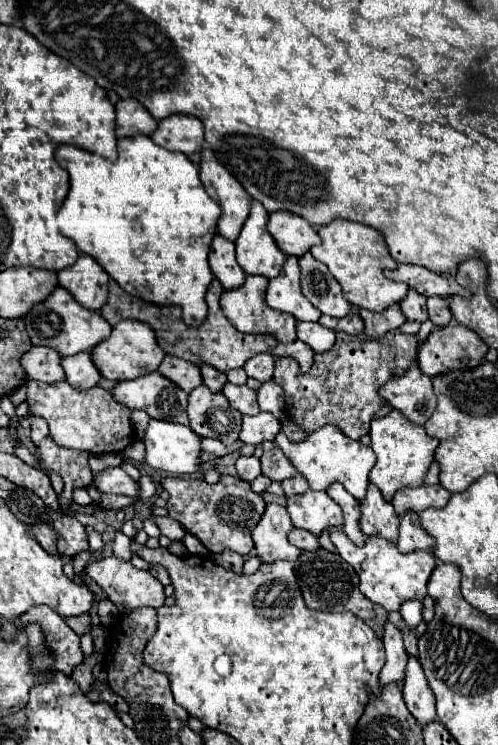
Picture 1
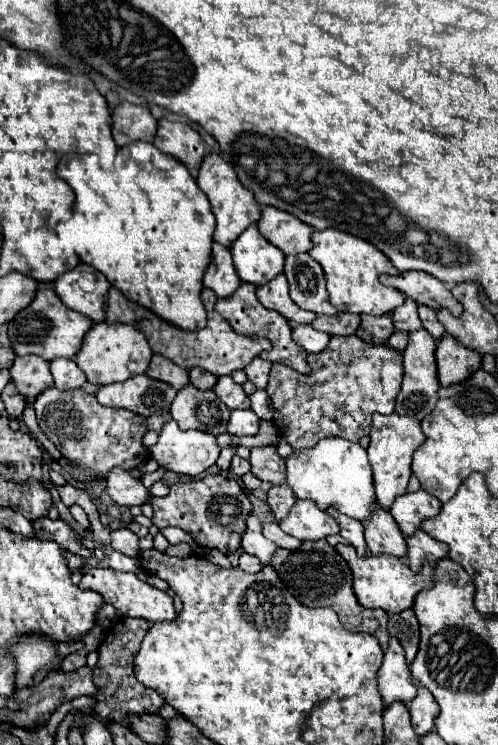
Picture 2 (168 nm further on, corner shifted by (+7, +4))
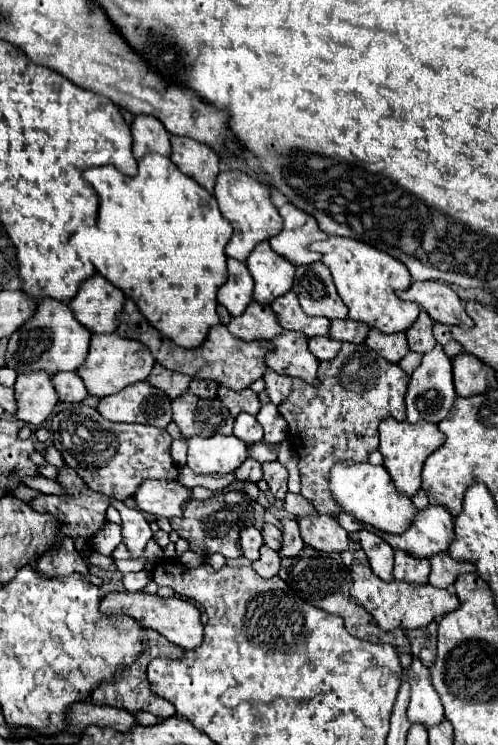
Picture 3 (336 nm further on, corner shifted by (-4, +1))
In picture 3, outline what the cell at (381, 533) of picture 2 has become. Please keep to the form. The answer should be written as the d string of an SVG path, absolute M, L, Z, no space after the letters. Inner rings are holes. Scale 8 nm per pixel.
M395 549L393 577L407 579L409 583L427 583L429 569L429 559L419 559L403 549Z

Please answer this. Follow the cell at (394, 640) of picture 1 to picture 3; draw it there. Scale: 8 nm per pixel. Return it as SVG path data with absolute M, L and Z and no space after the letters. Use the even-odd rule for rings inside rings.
M413 657L411 665L405 669L405 675L411 685L411 701L407 707L409 721L423 723L427 727L443 721L443 705L437 691L431 687L429 669L417 657Z

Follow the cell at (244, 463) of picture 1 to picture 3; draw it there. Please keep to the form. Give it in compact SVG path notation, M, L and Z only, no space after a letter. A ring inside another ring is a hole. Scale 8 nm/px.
M247 457L247 459L237 467L235 477L237 477L239 481L253 481L253 483L261 481L261 479L263 479L261 463L255 461L255 459L251 459L251 457Z

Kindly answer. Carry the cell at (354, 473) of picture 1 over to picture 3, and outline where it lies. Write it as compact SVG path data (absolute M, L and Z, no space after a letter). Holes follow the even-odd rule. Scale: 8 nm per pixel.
M339 461L333 465L331 475L329 475L329 491L343 513L349 513L355 519L365 521L387 533L399 535L399 531L403 531L403 527L407 527L407 519L411 519L411 515L415 515L415 511L417 511L409 497L403 497L395 491L391 477L383 465Z

